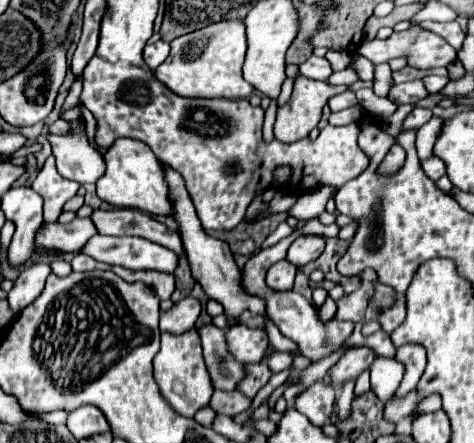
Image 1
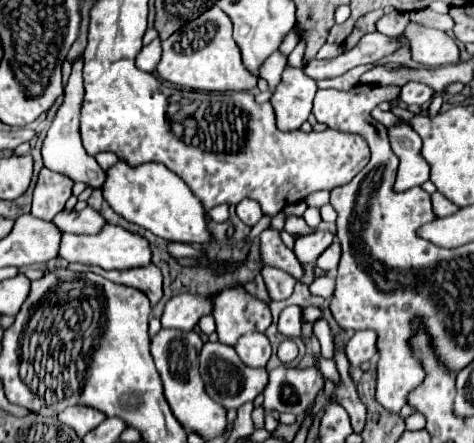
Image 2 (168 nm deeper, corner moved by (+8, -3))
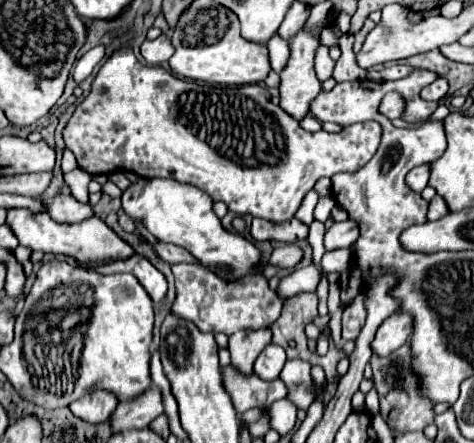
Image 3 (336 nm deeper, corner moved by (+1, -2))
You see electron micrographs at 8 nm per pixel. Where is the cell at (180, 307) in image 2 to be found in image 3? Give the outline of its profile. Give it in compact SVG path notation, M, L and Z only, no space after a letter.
M175 263L171 265L175 275L175 301L173 313L193 321L203 333L225 333L233 335L237 331L257 331L271 327L283 309L283 297L277 291L269 289L263 275L247 277L247 281L227 283L215 277L211 271L199 263Z

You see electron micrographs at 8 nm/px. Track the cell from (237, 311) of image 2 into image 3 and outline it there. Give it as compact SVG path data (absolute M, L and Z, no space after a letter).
M259 329L259 333L235 333L235 337L229 337L231 365L243 375L251 375L255 359L269 343L271 343L269 329Z

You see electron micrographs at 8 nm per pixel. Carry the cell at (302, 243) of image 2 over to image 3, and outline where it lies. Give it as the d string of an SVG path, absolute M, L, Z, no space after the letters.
M353 219L333 223L331 229L325 233L325 249L341 249L341 247L351 247L355 239L359 237L359 225Z

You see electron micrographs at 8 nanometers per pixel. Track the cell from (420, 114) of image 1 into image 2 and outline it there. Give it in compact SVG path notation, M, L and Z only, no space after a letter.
M400 120L398 124L388 128L390 146L394 154L400 160L398 166L398 178L396 178L396 190L408 190L412 186L422 186L430 178L430 166L420 156L422 140L418 132L406 122Z

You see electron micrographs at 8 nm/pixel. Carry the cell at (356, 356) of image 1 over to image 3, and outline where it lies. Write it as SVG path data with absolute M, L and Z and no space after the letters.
M393 313L387 321L383 321L383 325L379 327L379 333L375 335L375 353L379 353L381 357L387 353L393 353L395 349L399 349L403 343L407 343L407 339L413 333L413 317L409 313Z

